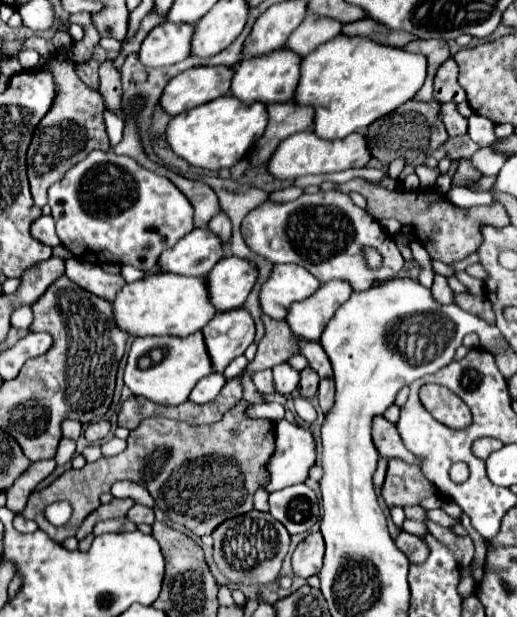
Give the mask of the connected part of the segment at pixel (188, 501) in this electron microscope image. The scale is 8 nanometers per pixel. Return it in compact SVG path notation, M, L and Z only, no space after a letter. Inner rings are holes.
M238 402L230 412L224 414L224 418L220 422L214 422L210 426L190 426L186 422L178 422L178 420L170 420L164 416L152 416L146 418L136 430L130 432L128 438L128 448L112 458L100 458L92 464L86 464L80 470L66 470L60 478L56 478L48 488L32 492L26 508L18 514L22 514L28 520L34 520L40 530L44 530L54 542L64 542L68 536L74 536L76 530L80 528L82 520L94 512L100 506L100 496L104 492L110 492L114 482L120 480L130 480L136 484L142 484L150 496L154 496L156 506L172 520L182 524L184 528L192 530L196 536L202 534L210 534L222 520L228 520L230 516L240 516L252 510L252 498L254 492L258 490L256 482L266 480L266 462L270 460L272 452L274 452L274 424L270 420L250 420L244 416L246 410L246 402ZM56 500L68 500L72 504L72 518L68 520L68 524L64 526L52 526L46 516L44 516L44 508L50 506Z

